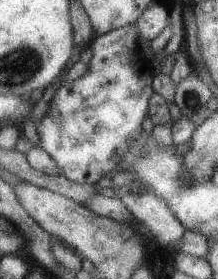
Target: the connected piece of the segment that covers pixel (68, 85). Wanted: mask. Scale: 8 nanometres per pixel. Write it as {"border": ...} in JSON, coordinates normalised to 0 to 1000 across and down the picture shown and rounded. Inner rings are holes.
{"border":[[[592,86],[546,104],[505,111],[500,118],[431,129],[422,140],[408,172],[422,183],[422,204],[413,226],[404,229],[404,247],[381,272],[344,287],[294,287],[271,315],[257,323],[248,351],[220,373],[225,384],[211,398],[211,409],[183,430],[183,441],[165,448],[179,495],[179,523],[188,523],[206,541],[220,541],[220,552],[266,584],[275,609],[289,627],[321,642],[330,652],[353,652],[367,659],[417,659],[445,663],[454,642],[472,631],[486,631],[500,613],[546,591],[550,573],[587,548],[596,538],[606,509],[615,509],[642,484],[656,477],[647,448],[656,434],[679,419],[679,391],[693,337],[702,326],[702,308],[693,297],[702,276],[720,258],[716,237],[702,229],[702,219],[674,201],[647,190],[651,176],[642,154],[633,151],[633,104],[624,86]]]}

